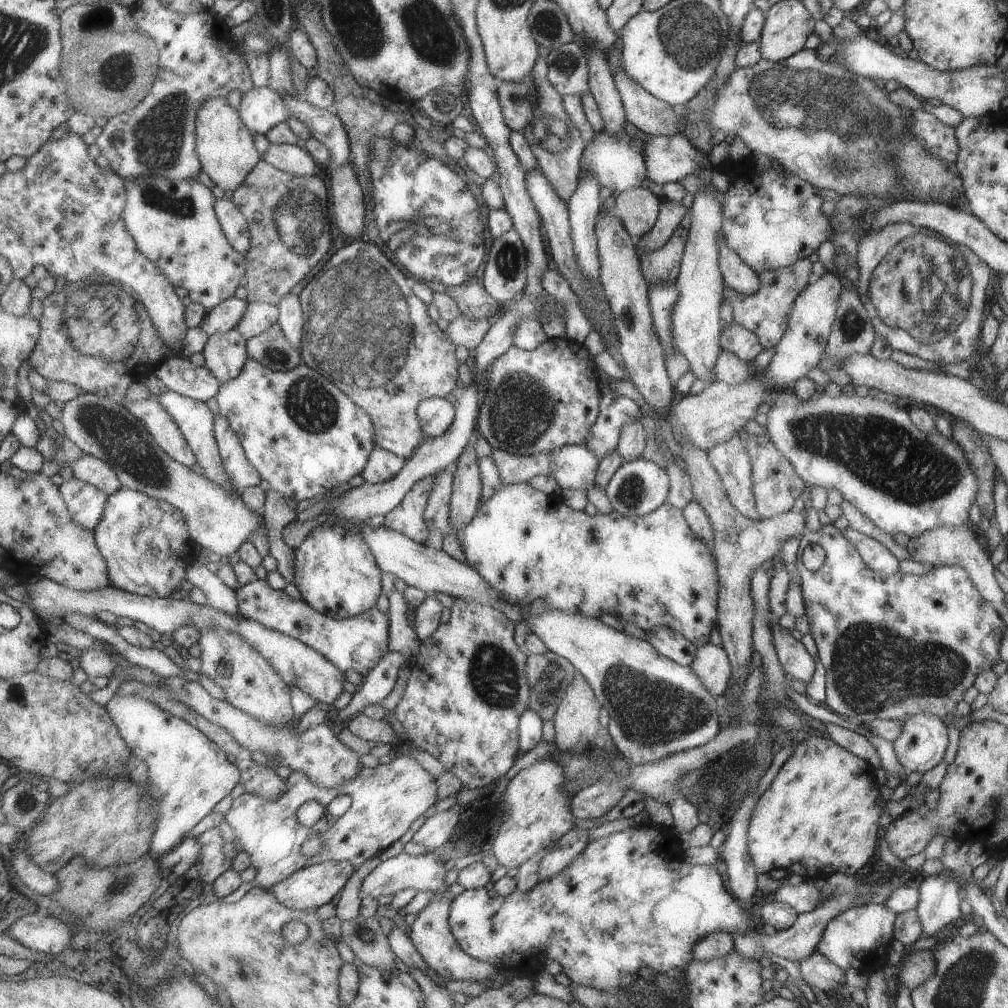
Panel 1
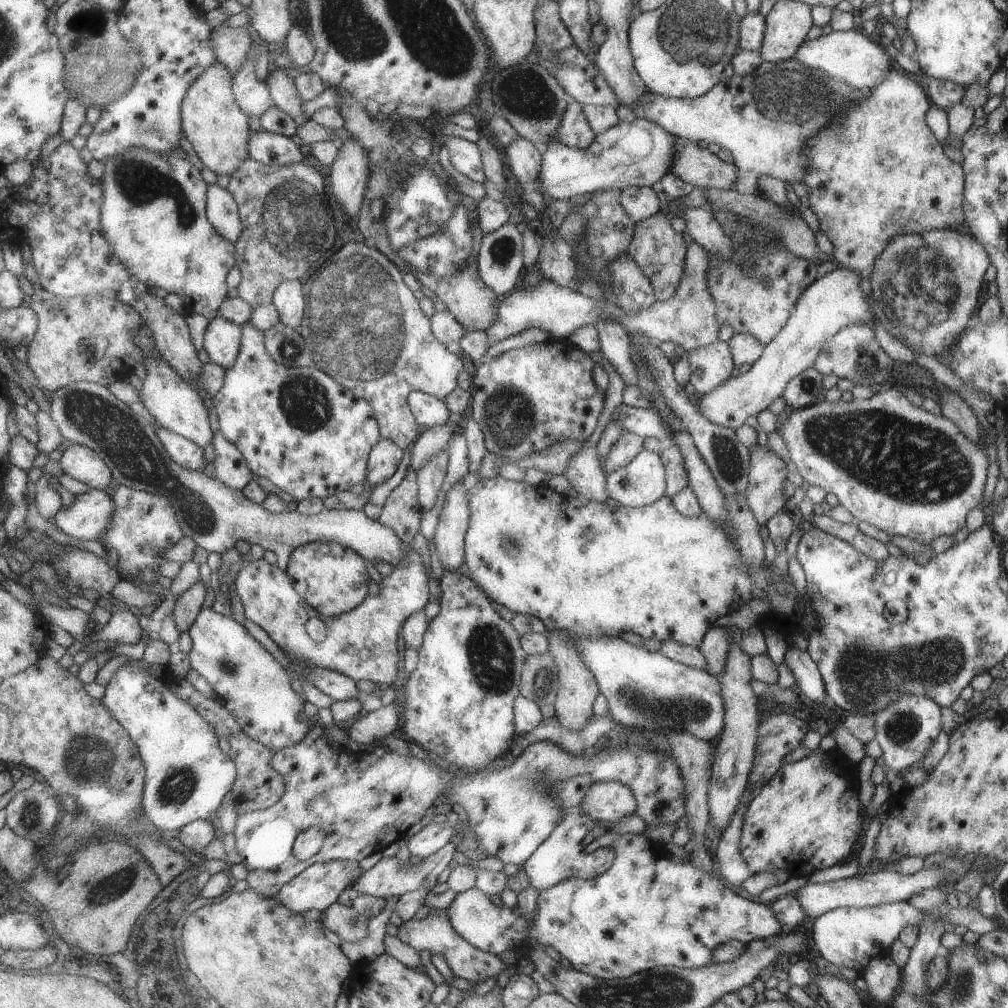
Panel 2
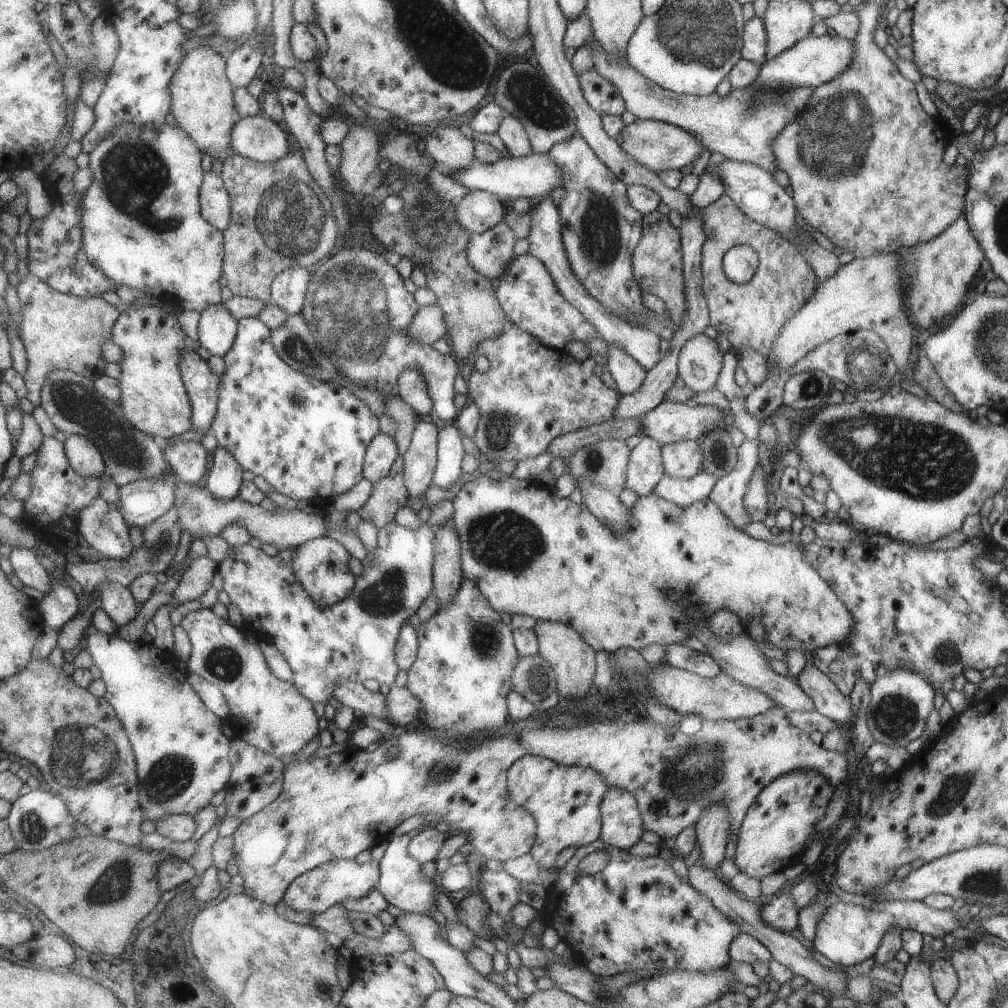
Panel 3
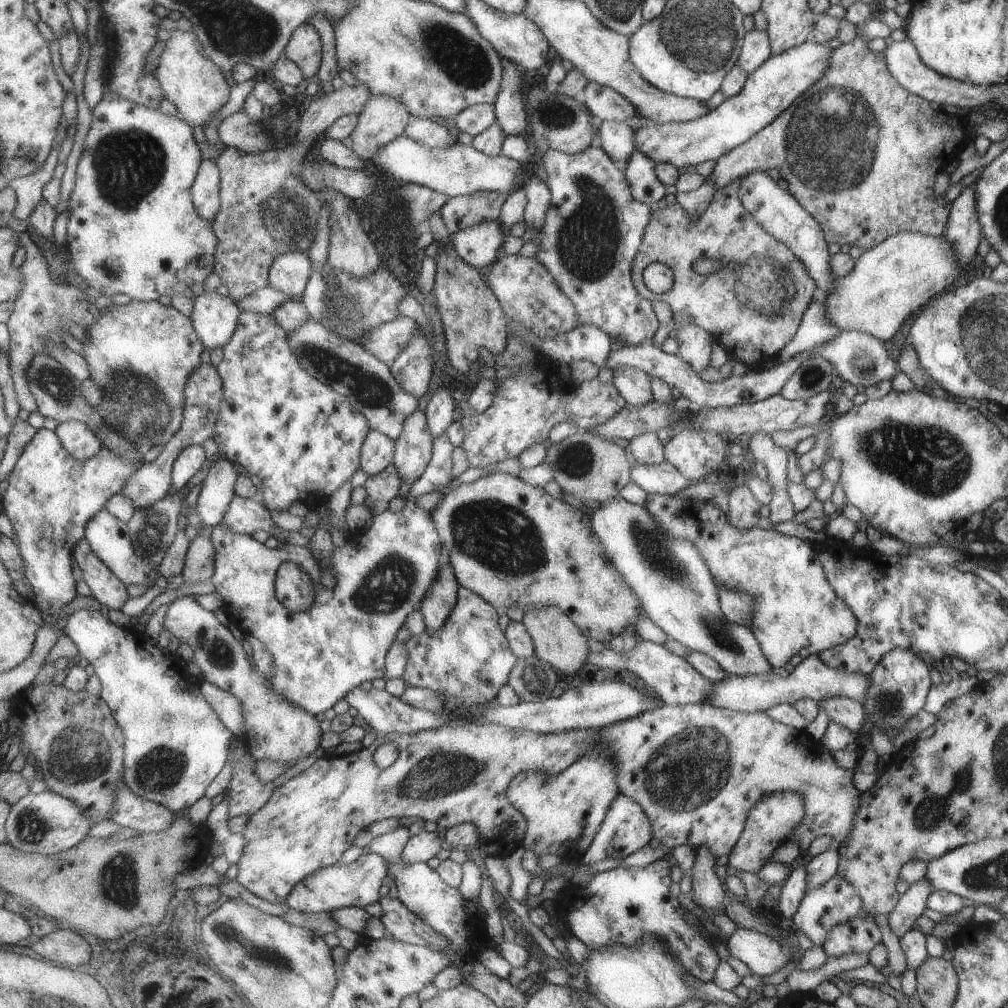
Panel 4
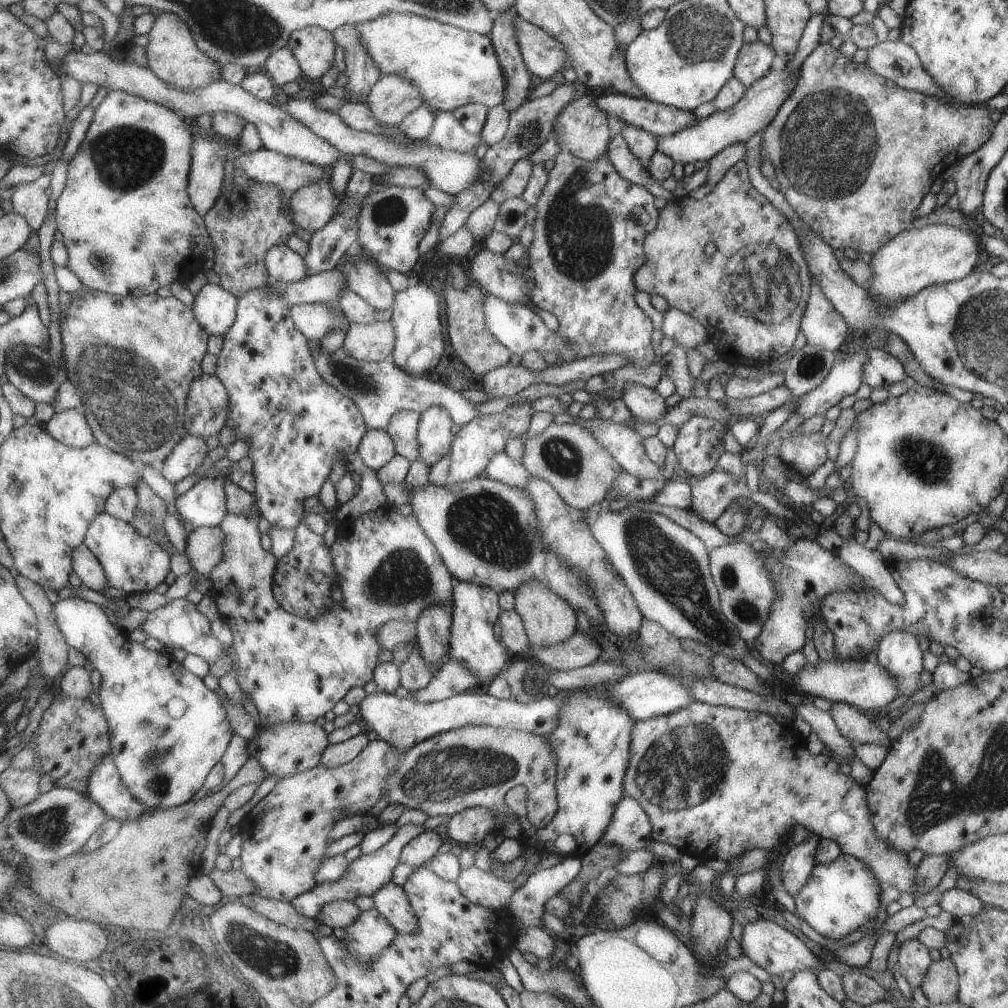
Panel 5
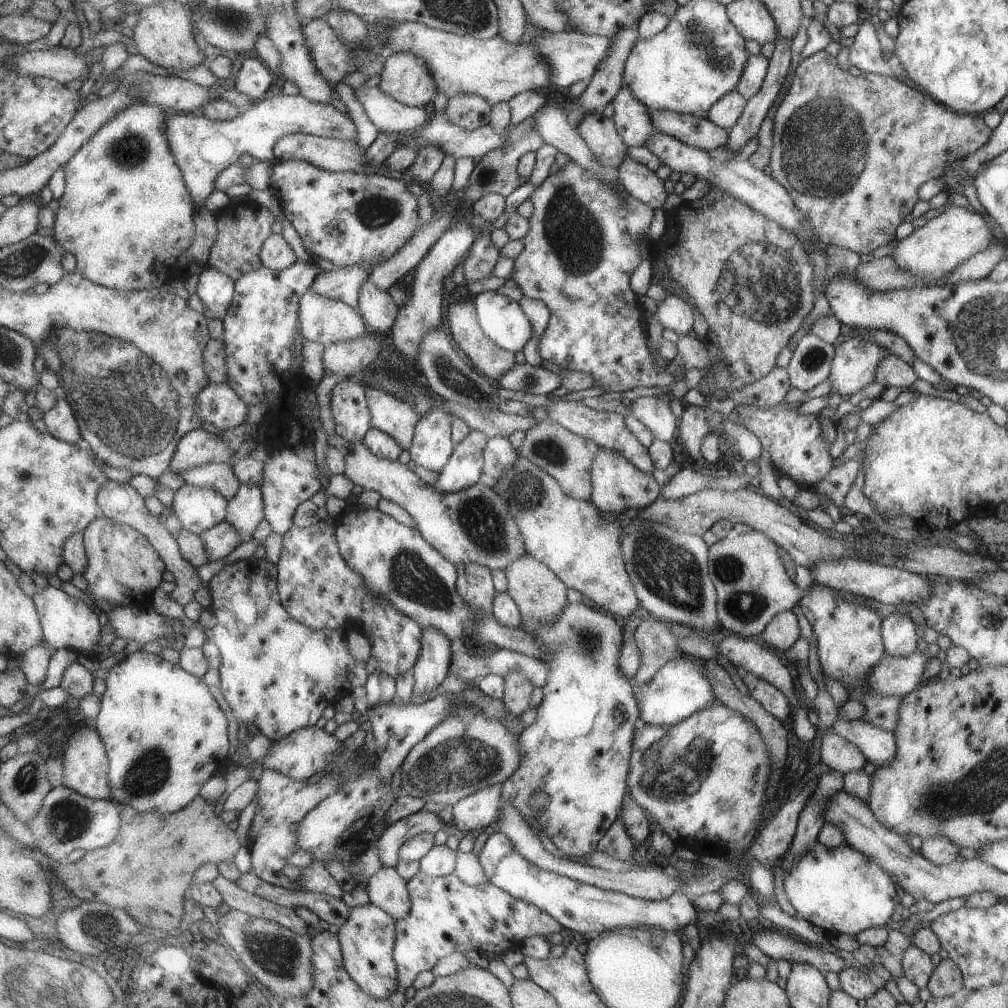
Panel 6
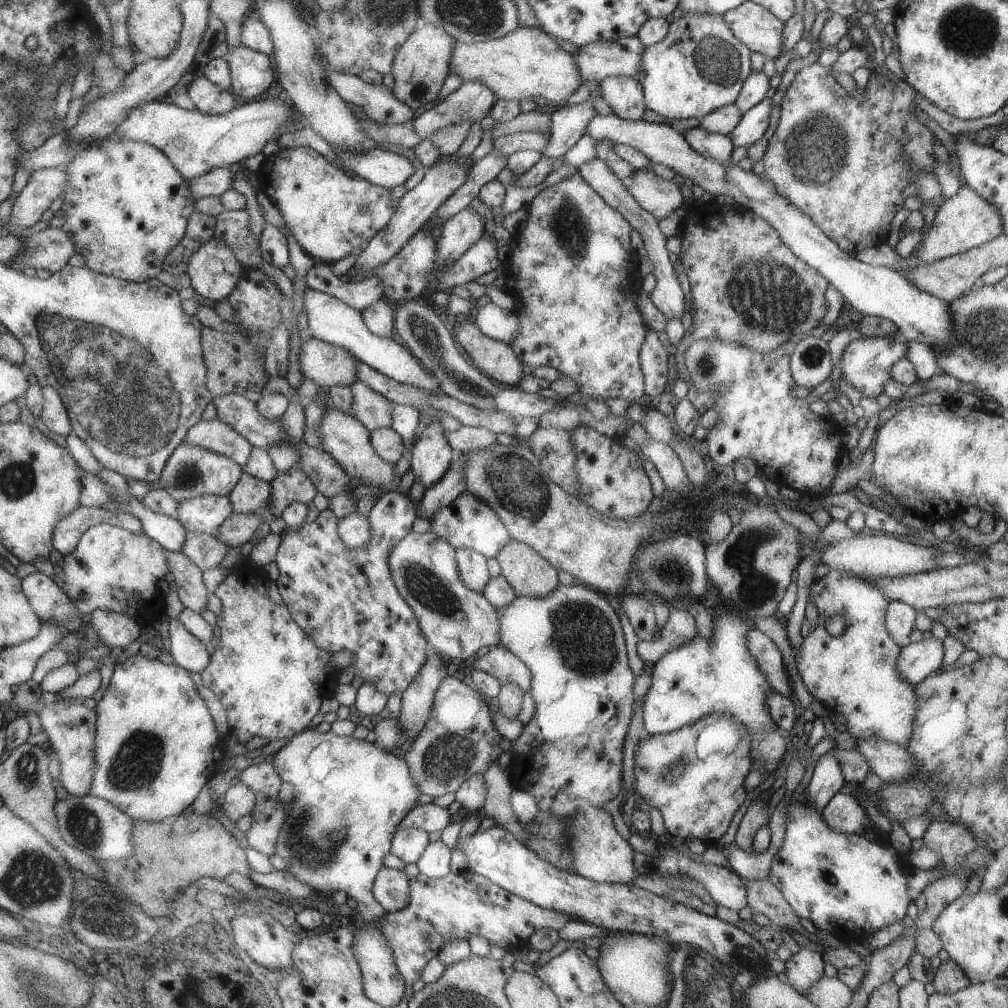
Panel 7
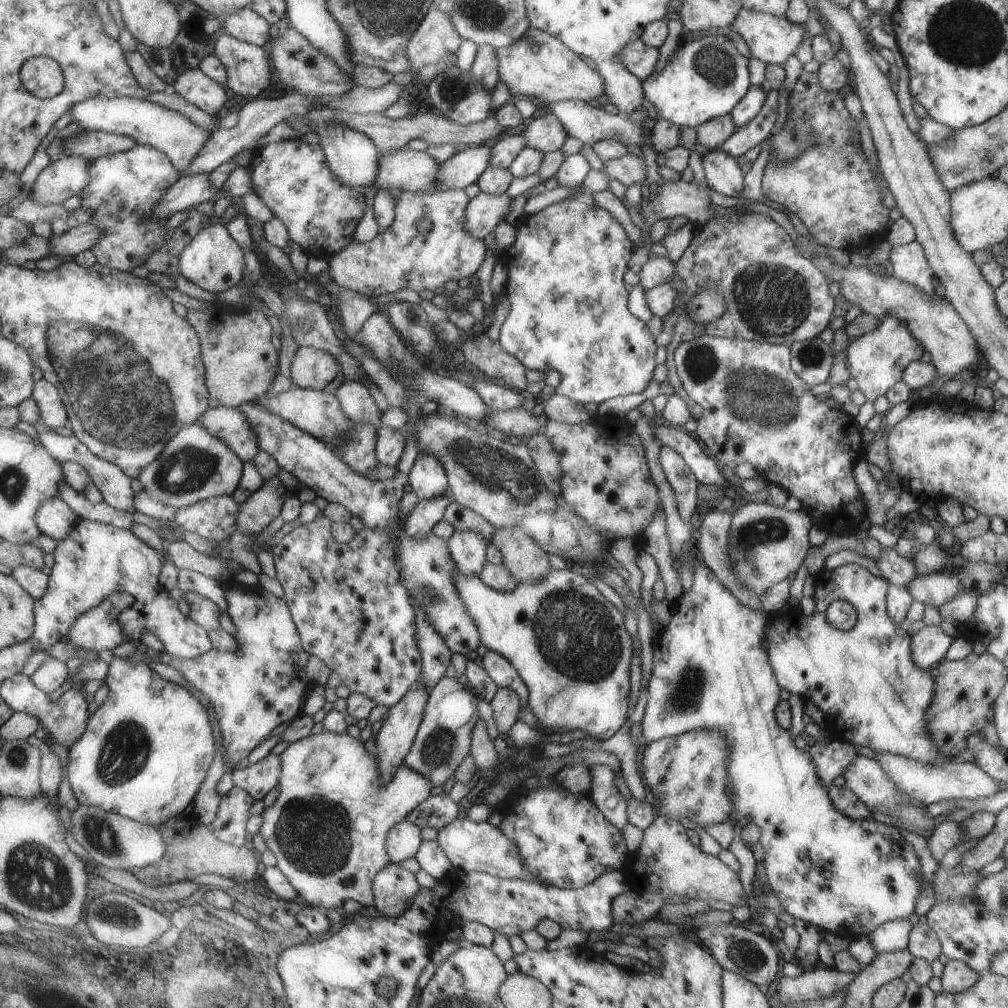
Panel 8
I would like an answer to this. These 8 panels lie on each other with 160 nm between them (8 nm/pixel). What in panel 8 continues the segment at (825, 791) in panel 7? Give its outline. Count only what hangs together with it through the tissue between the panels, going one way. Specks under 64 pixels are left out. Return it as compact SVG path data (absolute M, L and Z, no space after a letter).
M831 740L817 741L806 750L815 764L815 772L825 786L825 790L832 786L834 778L842 776L845 768L855 760L857 753L855 746L849 742Z

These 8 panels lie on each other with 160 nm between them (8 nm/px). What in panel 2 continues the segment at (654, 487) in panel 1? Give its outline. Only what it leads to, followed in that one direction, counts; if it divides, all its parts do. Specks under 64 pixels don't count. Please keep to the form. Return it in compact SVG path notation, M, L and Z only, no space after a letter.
M642 449L626 466L606 475L608 501L611 499L615 500L614 505L618 504L636 508L652 504L655 500L659 500L659 498L664 496L665 486L664 470L663 464L661 464L660 454L650 450Z

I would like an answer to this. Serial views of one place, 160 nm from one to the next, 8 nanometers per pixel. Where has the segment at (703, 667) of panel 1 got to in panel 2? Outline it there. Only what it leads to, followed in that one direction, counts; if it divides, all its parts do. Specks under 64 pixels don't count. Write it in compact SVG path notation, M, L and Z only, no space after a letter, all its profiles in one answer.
M709 626L699 644L699 653L705 658L705 671L718 677L727 660L729 632L725 627Z

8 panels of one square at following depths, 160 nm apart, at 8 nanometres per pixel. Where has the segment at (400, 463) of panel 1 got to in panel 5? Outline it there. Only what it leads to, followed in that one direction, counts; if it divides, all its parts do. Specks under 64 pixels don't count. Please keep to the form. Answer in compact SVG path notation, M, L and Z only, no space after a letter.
M367 429L356 450L363 464L376 471L395 454L393 441L383 430Z

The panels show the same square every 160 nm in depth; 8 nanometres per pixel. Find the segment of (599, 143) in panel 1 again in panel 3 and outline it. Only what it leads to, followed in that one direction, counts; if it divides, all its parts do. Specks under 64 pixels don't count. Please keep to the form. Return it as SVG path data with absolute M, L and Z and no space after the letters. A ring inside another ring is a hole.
M637 119L620 131L615 137L617 146L627 152L640 166L645 166L653 173L663 170L681 169L695 160L705 152L705 148L685 130L675 126L650 119ZM532 153L525 157L501 157L497 163L491 165L483 165L474 158L473 163L469 163L468 168L461 171L449 171L441 164L435 165L447 171L457 183L465 186L465 189L486 191L500 200L511 201L518 197L545 199L552 190L560 187L560 170L547 153Z

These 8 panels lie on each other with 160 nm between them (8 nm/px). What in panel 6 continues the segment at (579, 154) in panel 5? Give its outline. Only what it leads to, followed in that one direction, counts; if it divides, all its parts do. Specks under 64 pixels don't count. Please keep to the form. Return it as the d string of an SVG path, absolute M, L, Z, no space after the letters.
M589 112L579 120L575 130L603 167L614 171L623 162L626 147L615 131L611 117Z

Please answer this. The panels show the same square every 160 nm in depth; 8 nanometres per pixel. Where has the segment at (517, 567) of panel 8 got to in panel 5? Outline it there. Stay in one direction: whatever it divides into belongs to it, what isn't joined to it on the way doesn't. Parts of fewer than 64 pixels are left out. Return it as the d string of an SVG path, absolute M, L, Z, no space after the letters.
M530 579L526 583L520 584L514 594L514 611L521 617L528 643L533 651L548 647L557 643L562 643L573 636L576 632L575 621L576 612L559 598L544 583L535 579Z

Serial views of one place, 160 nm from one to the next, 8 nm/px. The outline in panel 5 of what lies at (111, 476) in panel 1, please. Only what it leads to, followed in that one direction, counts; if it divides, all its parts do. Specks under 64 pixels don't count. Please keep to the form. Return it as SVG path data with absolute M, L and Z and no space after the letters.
M76 409L55 412L44 425L59 442L68 447L84 449L98 442L88 418Z

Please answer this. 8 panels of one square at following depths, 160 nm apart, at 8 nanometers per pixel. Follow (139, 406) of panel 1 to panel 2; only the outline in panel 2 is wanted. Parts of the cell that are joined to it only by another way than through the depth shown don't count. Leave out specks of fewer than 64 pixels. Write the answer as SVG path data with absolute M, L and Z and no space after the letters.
M154 424L155 431L166 447L167 453L179 466L187 470L202 471L205 468L205 450L185 436L171 432L159 424Z

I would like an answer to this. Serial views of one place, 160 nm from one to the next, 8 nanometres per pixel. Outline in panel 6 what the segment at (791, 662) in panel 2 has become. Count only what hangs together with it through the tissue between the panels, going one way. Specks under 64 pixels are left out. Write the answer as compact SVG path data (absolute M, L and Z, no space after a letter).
M837 720L831 728L840 738L855 746L875 768L888 765L895 758L892 732L879 730L863 720Z

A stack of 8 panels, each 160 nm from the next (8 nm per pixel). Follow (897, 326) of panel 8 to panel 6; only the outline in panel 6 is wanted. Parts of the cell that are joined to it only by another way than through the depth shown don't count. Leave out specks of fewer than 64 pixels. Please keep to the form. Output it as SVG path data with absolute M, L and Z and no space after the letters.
M849 338L834 348L828 377L831 392L849 396L876 380L876 368L889 352L861 338Z

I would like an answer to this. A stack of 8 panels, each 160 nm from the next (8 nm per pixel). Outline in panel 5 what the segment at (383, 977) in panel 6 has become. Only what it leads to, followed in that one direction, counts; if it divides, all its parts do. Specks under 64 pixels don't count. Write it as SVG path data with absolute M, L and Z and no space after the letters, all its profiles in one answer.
M376 909L360 911L348 926L343 928L343 944L353 960L373 962L385 946L391 944L397 930Z

